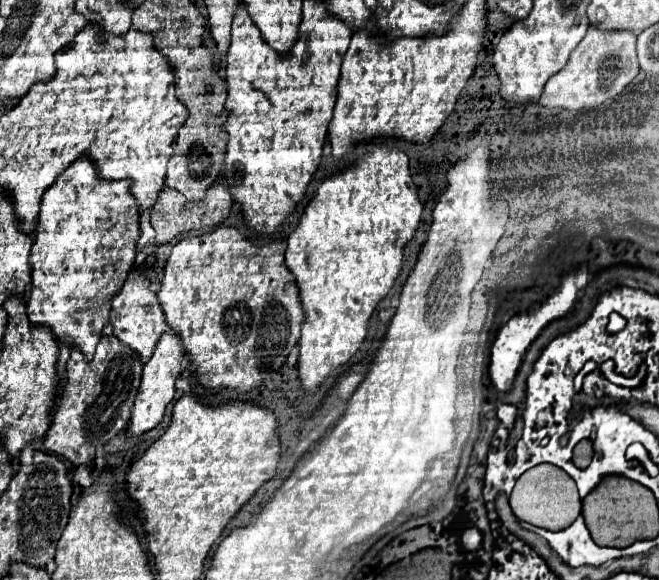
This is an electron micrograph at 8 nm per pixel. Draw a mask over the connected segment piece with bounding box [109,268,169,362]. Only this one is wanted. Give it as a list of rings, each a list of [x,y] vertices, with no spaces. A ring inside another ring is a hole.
[[[133,268],[127,276],[127,280],[123,282],[121,290],[113,296],[111,300],[111,314],[109,314],[109,320],[113,324],[113,334],[125,342],[127,346],[131,346],[133,350],[139,352],[141,356],[141,362],[147,362],[153,354],[153,348],[157,344],[157,338],[169,330],[169,324],[165,322],[165,314],[159,306],[159,298],[157,294],[149,288],[151,282],[149,278],[143,274],[143,270],[139,268]]]

